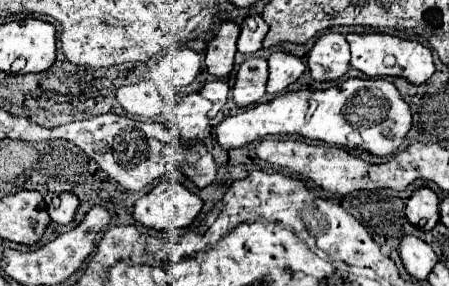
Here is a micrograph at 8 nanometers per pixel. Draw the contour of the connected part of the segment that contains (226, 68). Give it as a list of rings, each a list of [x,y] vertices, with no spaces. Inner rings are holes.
[[[222,23],[216,37],[208,43],[206,49],[206,67],[208,73],[216,77],[228,77],[234,69],[234,55],[236,55],[236,39],[240,27],[236,23]]]

